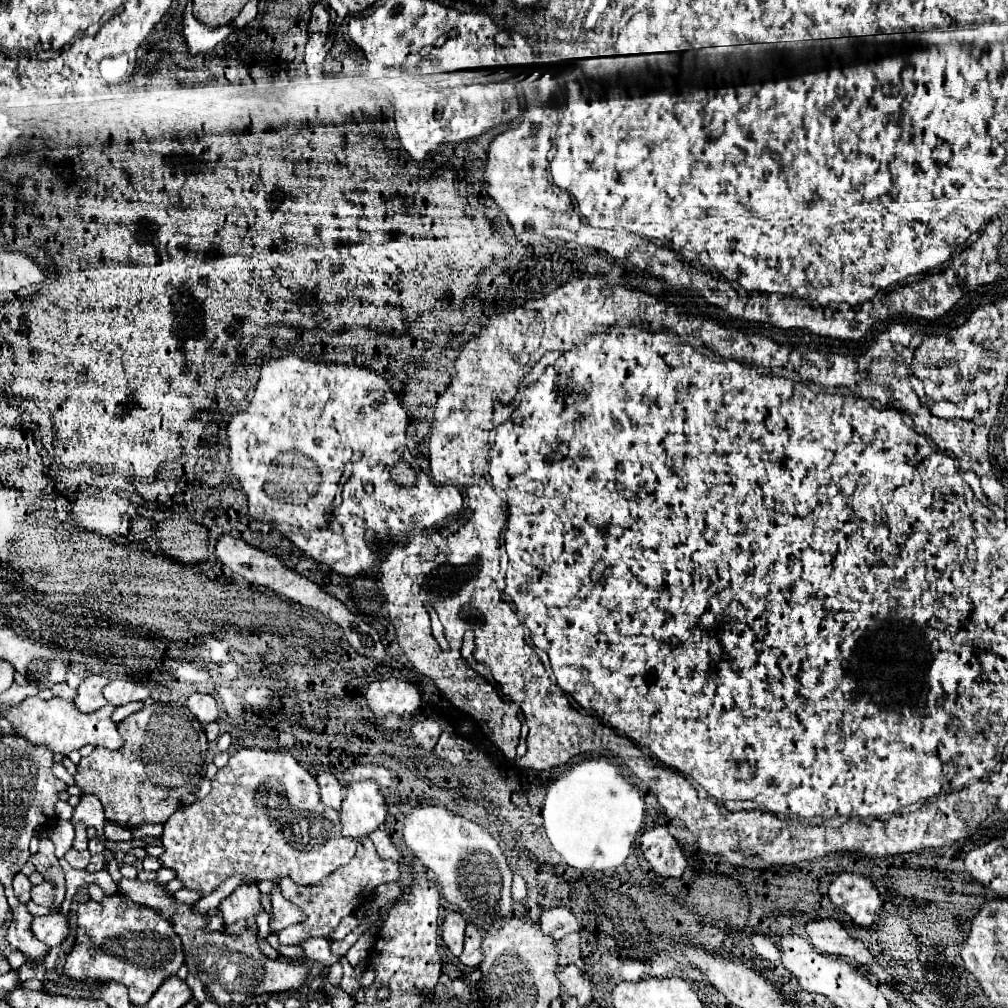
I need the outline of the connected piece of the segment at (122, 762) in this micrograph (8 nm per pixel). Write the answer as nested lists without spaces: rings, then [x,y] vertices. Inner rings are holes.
[[[154,703],[126,717],[134,721],[134,729],[118,729],[124,745],[116,751],[96,747],[92,755],[82,757],[74,775],[74,781],[82,789],[82,795],[96,795],[104,805],[106,819],[126,829],[166,823],[166,819],[180,807],[182,797],[194,793],[200,787],[202,765],[208,749],[206,731],[198,719],[158,721],[158,717],[162,717],[160,713],[168,711],[168,707],[164,705],[168,703]],[[136,723],[150,729],[140,729]]]

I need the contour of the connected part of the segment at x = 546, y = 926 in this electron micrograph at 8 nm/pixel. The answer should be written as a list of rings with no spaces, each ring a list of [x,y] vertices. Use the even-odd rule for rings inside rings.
[[[556,907],[556,909],[550,909],[546,911],[542,917],[540,917],[540,929],[550,935],[552,939],[560,941],[564,935],[568,933],[574,933],[580,929],[576,917],[564,909],[564,907]]]

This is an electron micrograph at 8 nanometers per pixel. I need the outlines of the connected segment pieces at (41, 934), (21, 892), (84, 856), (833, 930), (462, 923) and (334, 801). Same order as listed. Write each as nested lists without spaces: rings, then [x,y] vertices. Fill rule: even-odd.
[[[58,913],[34,917],[34,921],[32,921],[32,935],[38,937],[48,947],[60,945],[68,937],[68,933],[70,933],[68,921],[64,917],[60,917]]]
[[[18,873],[14,877],[14,893],[22,903],[26,903],[30,899],[30,887],[32,887],[32,883],[28,881],[28,877],[24,873]]]
[[[70,849],[64,859],[74,867],[74,869],[86,869],[86,865],[90,863],[90,853],[88,851],[76,851],[76,849]]]
[[[814,921],[808,923],[806,931],[818,951],[846,957],[850,961],[856,961],[860,967],[870,967],[872,971],[872,955],[868,955],[868,945],[848,935],[848,931],[838,921]]]
[[[460,913],[446,915],[446,919],[442,923],[442,939],[456,957],[462,953],[464,929],[466,929],[466,919]]]
[[[320,773],[316,777],[316,781],[318,781],[318,787],[320,787],[322,803],[338,811],[340,803],[342,803],[342,785],[340,785],[340,781],[332,773]]]

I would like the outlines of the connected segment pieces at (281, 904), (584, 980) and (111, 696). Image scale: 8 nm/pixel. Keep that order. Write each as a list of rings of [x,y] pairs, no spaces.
[[[274,887],[272,891],[272,909],[274,909],[274,917],[272,917],[272,923],[270,923],[270,929],[274,933],[282,931],[284,927],[292,925],[292,923],[298,923],[304,919],[304,913],[300,911],[300,907],[292,905],[290,901],[286,901],[280,893],[278,887]]]
[[[574,965],[560,967],[558,977],[562,981],[562,987],[568,995],[576,997],[580,1005],[588,1005],[592,1001],[592,989],[590,989],[590,979]]]
[[[116,679],[104,687],[104,697],[110,705],[118,707],[118,705],[128,705],[132,701],[146,701],[150,697],[150,693],[148,693],[148,687],[144,687],[144,685]]]

